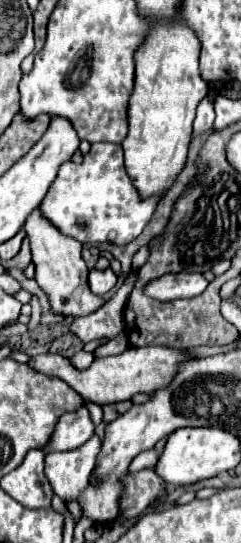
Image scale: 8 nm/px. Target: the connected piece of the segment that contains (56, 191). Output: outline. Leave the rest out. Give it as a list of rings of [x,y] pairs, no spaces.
[[[96,142],[90,146],[88,154],[84,154],[82,164],[68,160],[60,166],[58,176],[52,182],[40,208],[50,222],[80,242],[92,244],[106,240],[122,246],[144,230],[162,198],[162,194],[148,198],[140,196],[138,188],[126,174],[122,144]]]

